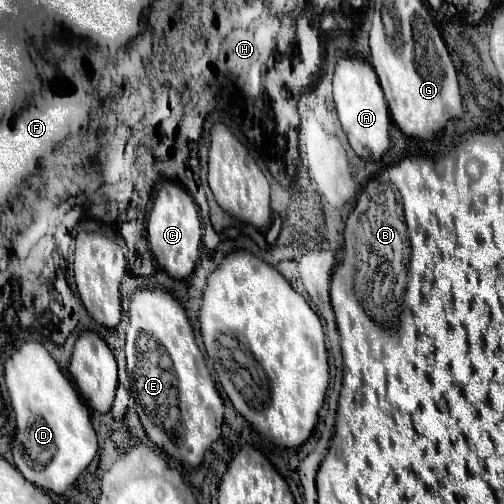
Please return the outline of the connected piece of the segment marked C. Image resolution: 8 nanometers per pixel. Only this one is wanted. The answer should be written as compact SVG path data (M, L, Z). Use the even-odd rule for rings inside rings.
M173 181L161 183L147 221L147 241L157 265L173 279L187 279L201 257L201 239L203 231L193 197Z

